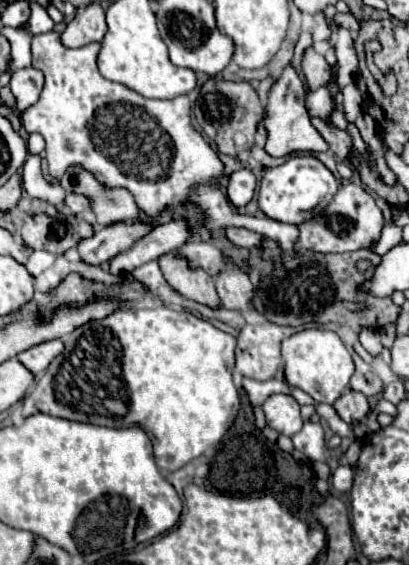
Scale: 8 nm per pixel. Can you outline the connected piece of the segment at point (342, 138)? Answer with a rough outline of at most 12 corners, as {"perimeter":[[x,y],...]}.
{"perimeter":[[313,117],[313,127],[337,159],[345,161],[353,149],[351,137],[325,119]]}

